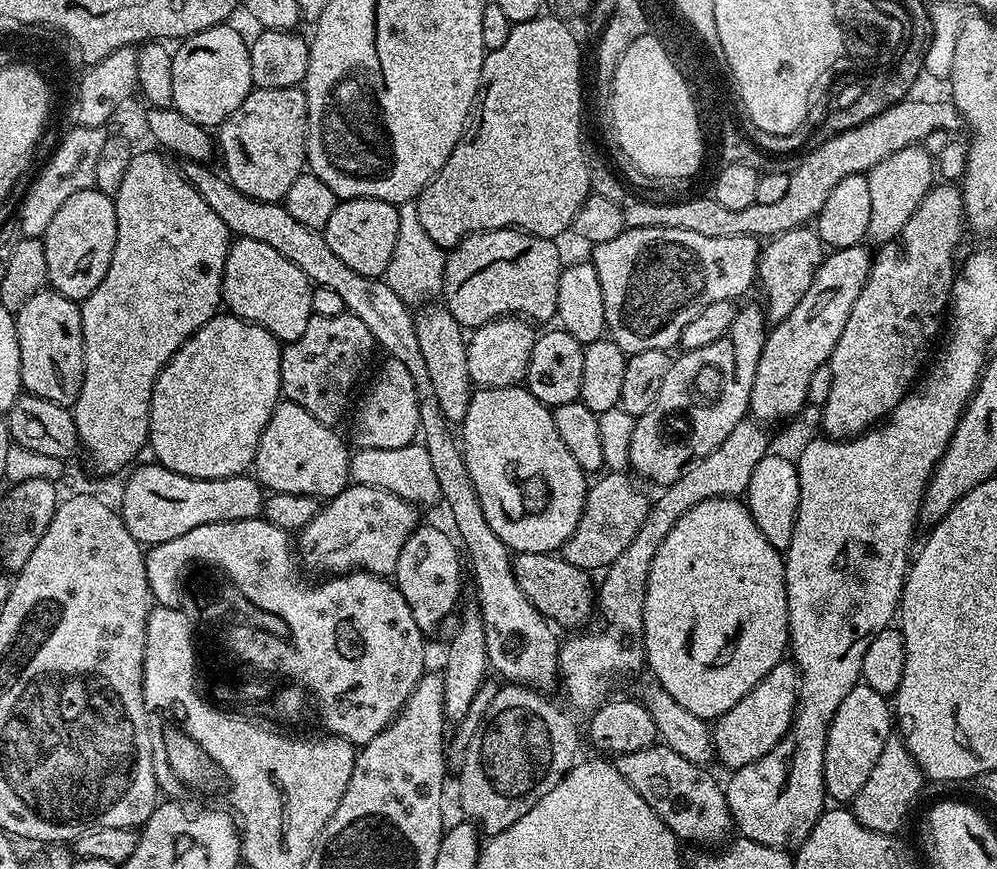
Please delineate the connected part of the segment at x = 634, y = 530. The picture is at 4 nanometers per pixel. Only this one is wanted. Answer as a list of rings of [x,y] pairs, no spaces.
[[[605,471],[600,478],[597,484],[595,481],[589,487],[582,518],[562,549],[565,562],[573,564],[575,568],[607,568],[614,558],[618,558],[618,554],[622,554],[622,550],[626,550],[626,546],[630,546],[630,542],[634,542],[634,534],[638,534],[642,522],[646,522],[650,496],[635,484],[637,481],[627,471]]]

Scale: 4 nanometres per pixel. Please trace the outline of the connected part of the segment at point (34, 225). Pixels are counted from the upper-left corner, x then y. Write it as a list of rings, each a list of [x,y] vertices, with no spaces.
[[[72,126],[68,133],[59,137],[58,143],[53,147],[50,155],[44,161],[42,167],[35,174],[36,181],[28,188],[24,201],[20,204],[20,234],[24,238],[43,237],[46,226],[50,226],[50,218],[58,214],[62,202],[70,198],[70,194],[78,194],[78,190],[86,190],[96,183],[94,169],[98,166],[98,157],[102,145],[110,132],[107,127],[98,126]]]

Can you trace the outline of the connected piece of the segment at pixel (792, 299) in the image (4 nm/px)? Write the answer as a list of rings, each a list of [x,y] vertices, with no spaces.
[[[803,226],[782,232],[771,237],[763,245],[760,253],[758,280],[764,283],[764,300],[766,316],[769,321],[779,322],[786,319],[790,310],[802,302],[802,294],[810,290],[810,282],[814,282],[814,274],[824,261],[826,245],[820,240],[820,235],[811,227]]]

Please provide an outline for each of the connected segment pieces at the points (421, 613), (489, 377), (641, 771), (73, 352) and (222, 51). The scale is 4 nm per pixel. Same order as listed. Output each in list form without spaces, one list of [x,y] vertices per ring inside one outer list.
[[[417,527],[416,531],[410,534],[406,546],[402,546],[402,554],[398,558],[398,566],[394,573],[396,587],[403,592],[406,602],[412,607],[414,622],[420,624],[420,629],[425,634],[431,633],[431,628],[438,627],[452,611],[453,613],[457,611],[456,604],[452,600],[460,596],[460,558],[462,562],[462,556],[461,553],[459,556],[458,553],[452,552],[453,537],[449,536],[444,536],[440,528]]]
[[[515,314],[486,322],[467,337],[468,365],[473,385],[482,388],[511,388],[527,377],[530,354],[534,354],[537,329]]]
[[[662,742],[654,743],[646,750],[617,756],[614,763],[618,774],[622,774],[638,794],[642,794],[646,806],[650,806],[650,810],[670,826],[677,840],[704,844],[700,846],[720,846],[733,835],[734,825],[725,789],[721,781],[719,784],[701,765],[682,758],[682,754],[674,754],[674,750]]]
[[[45,290],[34,294],[26,306],[14,314],[20,355],[20,383],[29,396],[55,404],[75,404],[84,381],[84,339],[82,314],[77,301]]]
[[[231,23],[215,24],[198,34],[181,39],[172,52],[172,73],[174,74],[174,98],[172,107],[176,108],[190,122],[198,122],[203,128],[212,130],[223,124],[253,90],[252,71],[250,70],[250,44]]]

